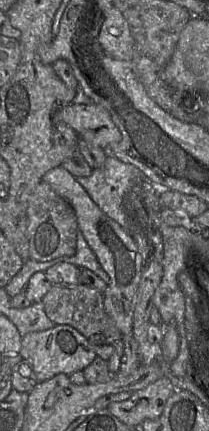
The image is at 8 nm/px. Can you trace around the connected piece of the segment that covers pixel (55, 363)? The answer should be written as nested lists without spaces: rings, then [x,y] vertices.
[[[56,325],[45,331],[26,334],[22,337],[20,355],[30,362],[38,382],[61,373],[70,376],[74,372],[83,371],[97,357],[88,338],[69,325]]]

